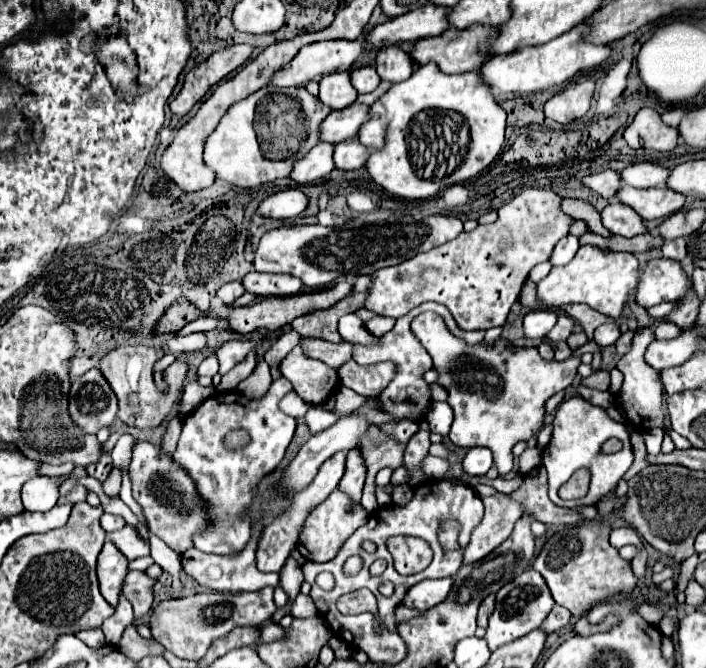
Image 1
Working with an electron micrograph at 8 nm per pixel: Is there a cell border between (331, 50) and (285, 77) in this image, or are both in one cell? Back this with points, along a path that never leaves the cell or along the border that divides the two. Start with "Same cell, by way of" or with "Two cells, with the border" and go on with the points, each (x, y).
Same cell, by way of (309, 65)

